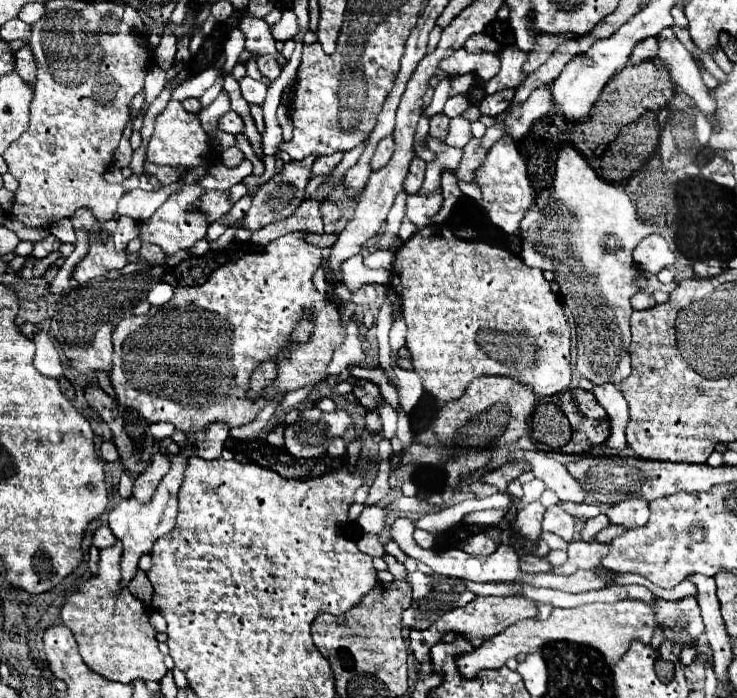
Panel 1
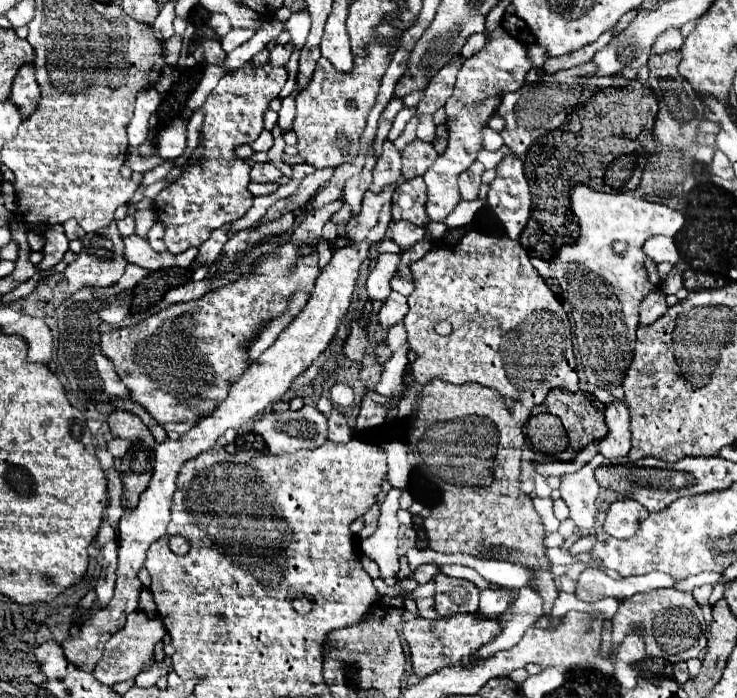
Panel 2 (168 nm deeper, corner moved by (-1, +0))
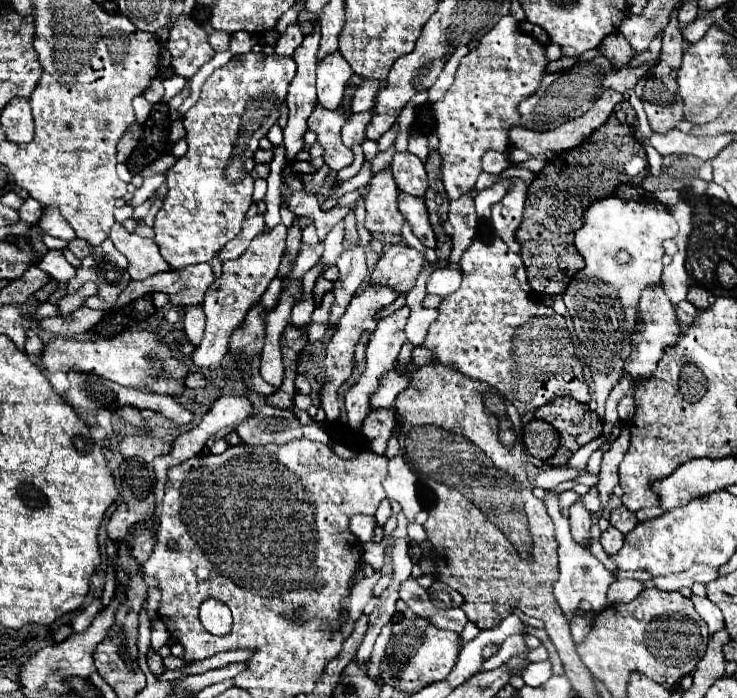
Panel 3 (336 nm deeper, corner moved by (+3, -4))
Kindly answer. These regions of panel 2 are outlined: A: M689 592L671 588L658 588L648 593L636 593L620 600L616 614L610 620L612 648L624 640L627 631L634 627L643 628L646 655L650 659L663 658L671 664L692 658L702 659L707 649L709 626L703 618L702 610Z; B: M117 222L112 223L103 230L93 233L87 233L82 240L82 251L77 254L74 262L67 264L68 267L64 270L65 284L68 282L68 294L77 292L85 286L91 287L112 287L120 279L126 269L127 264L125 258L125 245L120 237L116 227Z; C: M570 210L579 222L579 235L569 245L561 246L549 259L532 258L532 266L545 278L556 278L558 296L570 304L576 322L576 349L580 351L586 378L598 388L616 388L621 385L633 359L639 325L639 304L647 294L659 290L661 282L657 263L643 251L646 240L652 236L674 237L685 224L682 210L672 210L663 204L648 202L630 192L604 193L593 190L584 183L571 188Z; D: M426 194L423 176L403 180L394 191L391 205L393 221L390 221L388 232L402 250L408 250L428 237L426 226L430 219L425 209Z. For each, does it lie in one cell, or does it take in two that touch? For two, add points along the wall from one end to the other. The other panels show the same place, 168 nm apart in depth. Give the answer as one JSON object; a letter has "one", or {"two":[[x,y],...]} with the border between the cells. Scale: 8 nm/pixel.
{"A":"one","B":"one","C":"one","D":{"two":[[393,221],[402,219],[425,227]]}}

